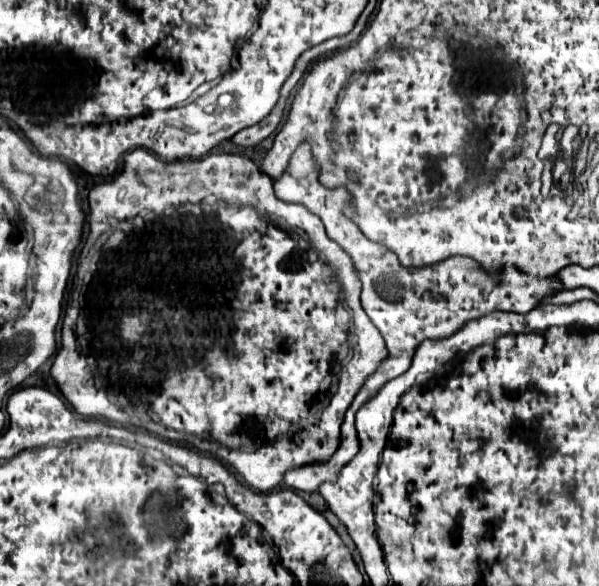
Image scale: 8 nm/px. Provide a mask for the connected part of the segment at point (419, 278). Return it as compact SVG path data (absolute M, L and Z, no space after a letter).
M301 144L301 148L297 148L295 154L291 156L287 172L281 176L281 180L275 182L275 194L279 200L301 204L311 214L319 216L321 222L325 224L327 236L331 240L335 240L351 256L357 276L363 286L363 290L361 290L363 310L367 312L371 322L379 328L379 332L387 344L387 350L389 350L387 360L383 360L381 366L365 380L363 388L357 392L353 404L349 406L345 420L341 424L341 442L339 442L337 452L325 462L311 462L311 464L305 464L303 468L295 468L285 474L283 482L289 488L301 490L301 492L317 492L323 482L335 480L339 470L359 452L359 440L357 440L357 432L355 432L355 412L385 382L389 382L391 378L409 370L417 344L421 344L423 340L447 338L447 336L455 334L455 330L459 330L467 320L481 318L491 312L527 314L529 310L533 310L539 304L539 300L543 296L547 296L549 292L557 292L559 284L553 278L531 280L531 276L523 276L523 272L519 272L517 268L505 268L503 276L501 276L503 282L493 284L489 280L487 272L483 272L479 268L479 264L475 264L475 260L463 258L463 256L459 256L459 258L453 256L451 260L443 260L443 262L427 266L427 268L403 268L393 252L389 252L381 244L367 240L359 232L359 228L349 218L345 218L341 214L343 204L347 204L347 200L349 200L349 192L345 188L329 190L319 184L315 160L313 160L313 154L307 144Z

